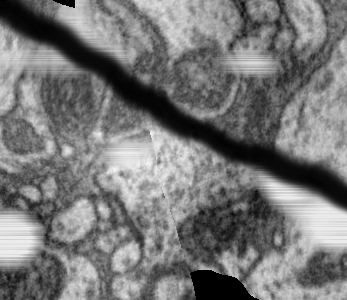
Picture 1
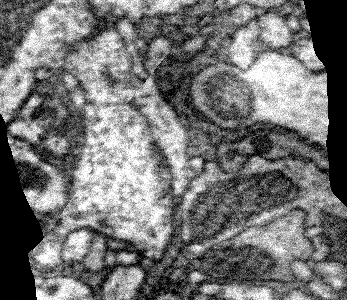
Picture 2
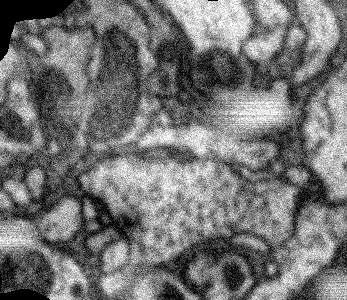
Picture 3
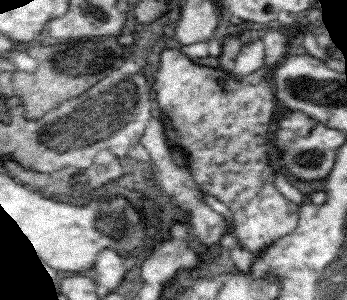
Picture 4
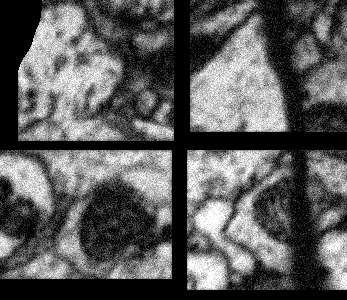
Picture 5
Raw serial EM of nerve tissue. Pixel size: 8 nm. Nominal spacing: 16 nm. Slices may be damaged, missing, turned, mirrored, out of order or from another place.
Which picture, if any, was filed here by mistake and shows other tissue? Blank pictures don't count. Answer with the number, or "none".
5

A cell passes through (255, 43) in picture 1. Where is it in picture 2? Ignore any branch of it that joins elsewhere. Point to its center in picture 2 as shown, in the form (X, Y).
(241, 52)

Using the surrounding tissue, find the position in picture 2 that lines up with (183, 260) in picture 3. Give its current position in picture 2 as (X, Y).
(72, 157)

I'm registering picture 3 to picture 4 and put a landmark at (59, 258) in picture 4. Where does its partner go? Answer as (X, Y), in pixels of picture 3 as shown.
(232, 5)

